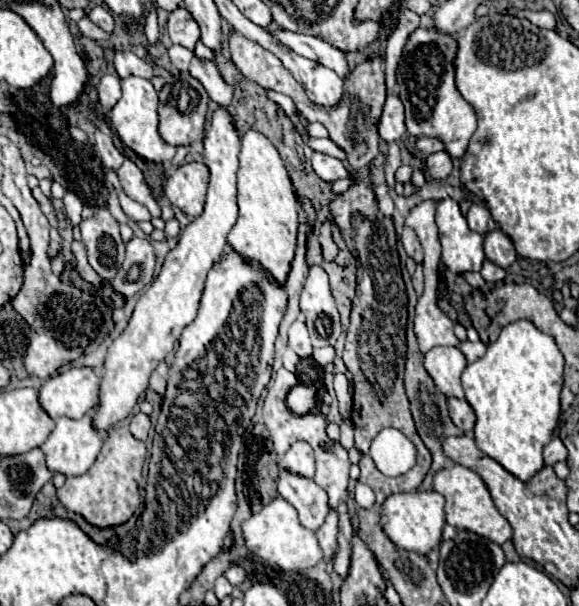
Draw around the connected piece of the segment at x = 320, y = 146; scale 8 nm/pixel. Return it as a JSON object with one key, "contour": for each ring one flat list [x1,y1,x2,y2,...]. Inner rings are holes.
{"contour":[[295,128,295,131,300,134,305,144,311,147,314,151,325,153,341,161,345,161,347,159,347,154,342,149,340,149,330,138,316,139,311,136,306,136,297,128]]}

